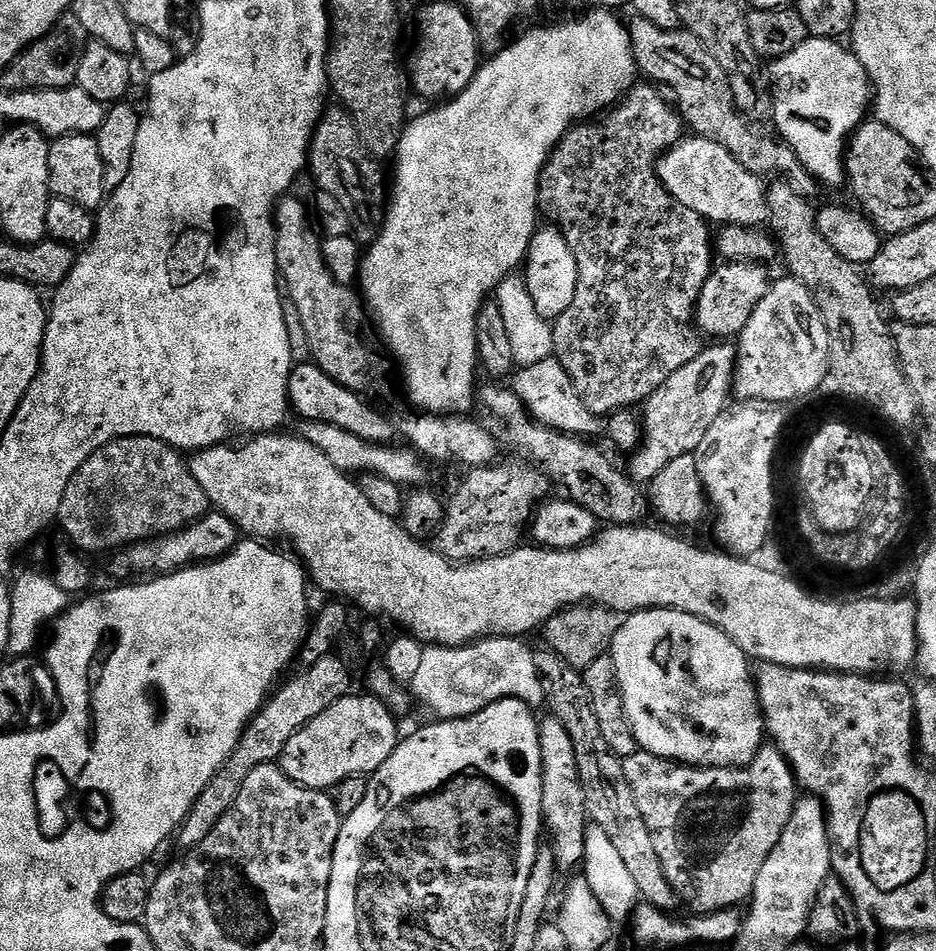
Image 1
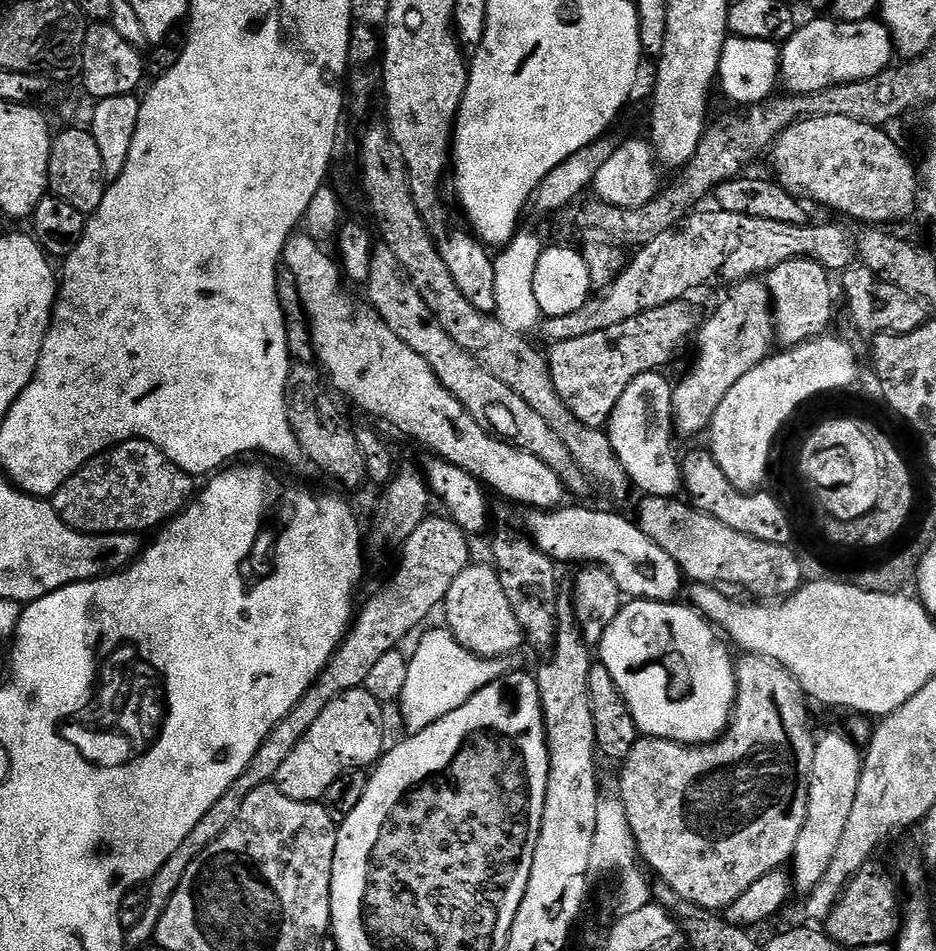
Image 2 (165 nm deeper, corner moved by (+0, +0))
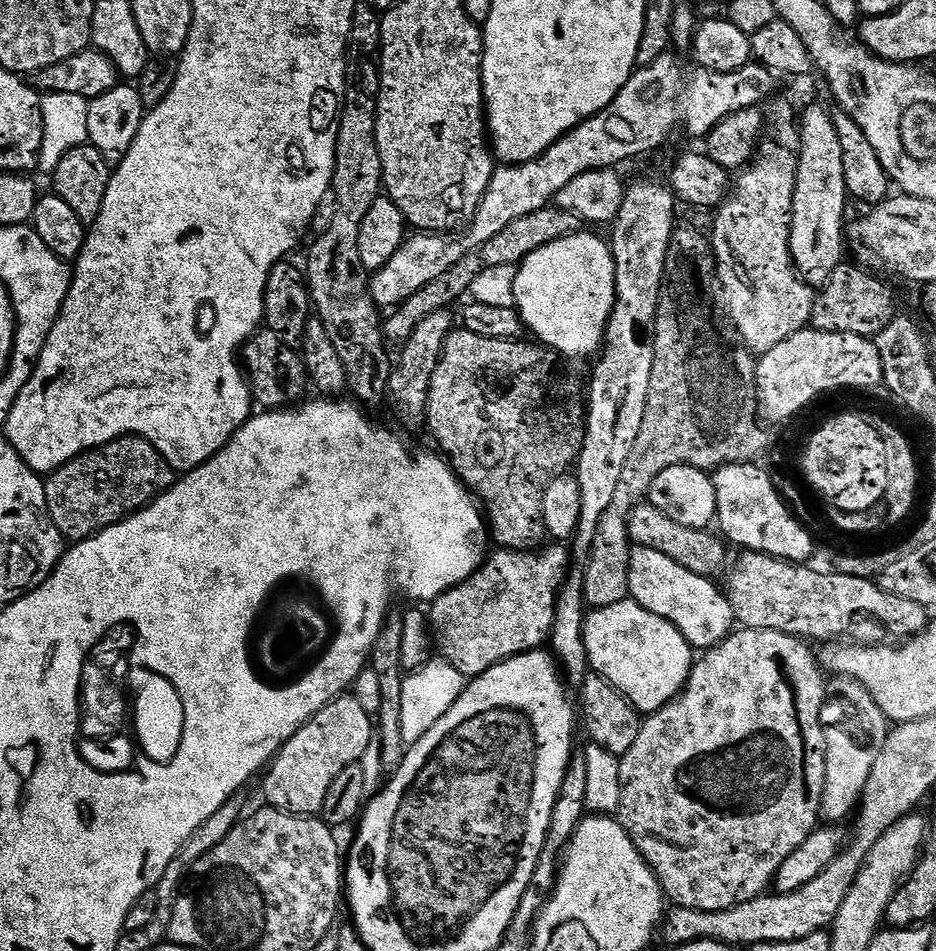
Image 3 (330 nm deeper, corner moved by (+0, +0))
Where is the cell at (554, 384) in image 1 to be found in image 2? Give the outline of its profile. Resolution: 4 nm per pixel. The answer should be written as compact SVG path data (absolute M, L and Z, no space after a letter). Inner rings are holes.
M657 370L638 374L630 386L618 398L608 419L606 431L608 441L612 443L618 462L626 470L629 481L641 488L644 496L675 497L681 491L681 461L676 460L676 452L672 449L674 441L674 425L672 422L672 389L673 381L664 377L663 371Z

